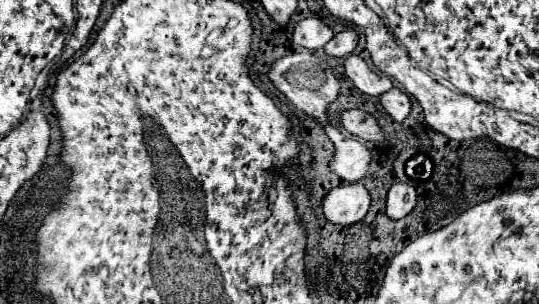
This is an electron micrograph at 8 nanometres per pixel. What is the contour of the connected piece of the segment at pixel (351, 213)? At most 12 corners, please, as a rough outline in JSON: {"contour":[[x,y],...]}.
{"contour":[[362,183],[334,187],[322,201],[328,221],[360,223],[372,197]]}

